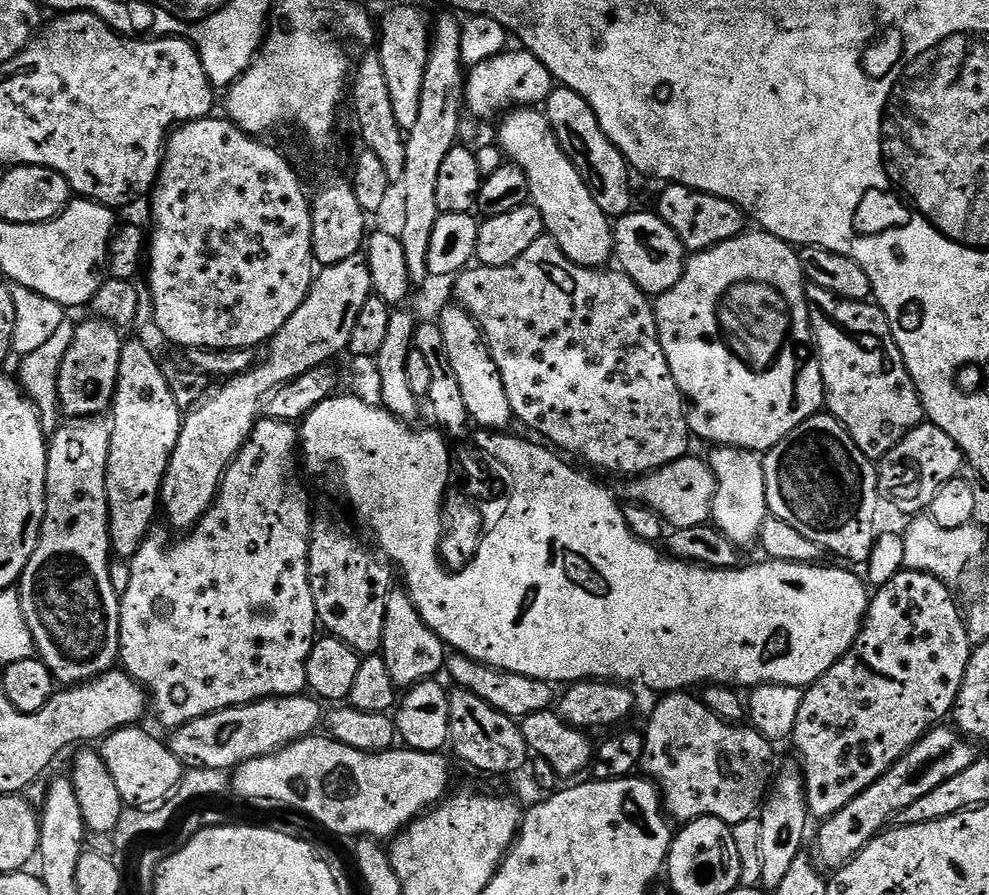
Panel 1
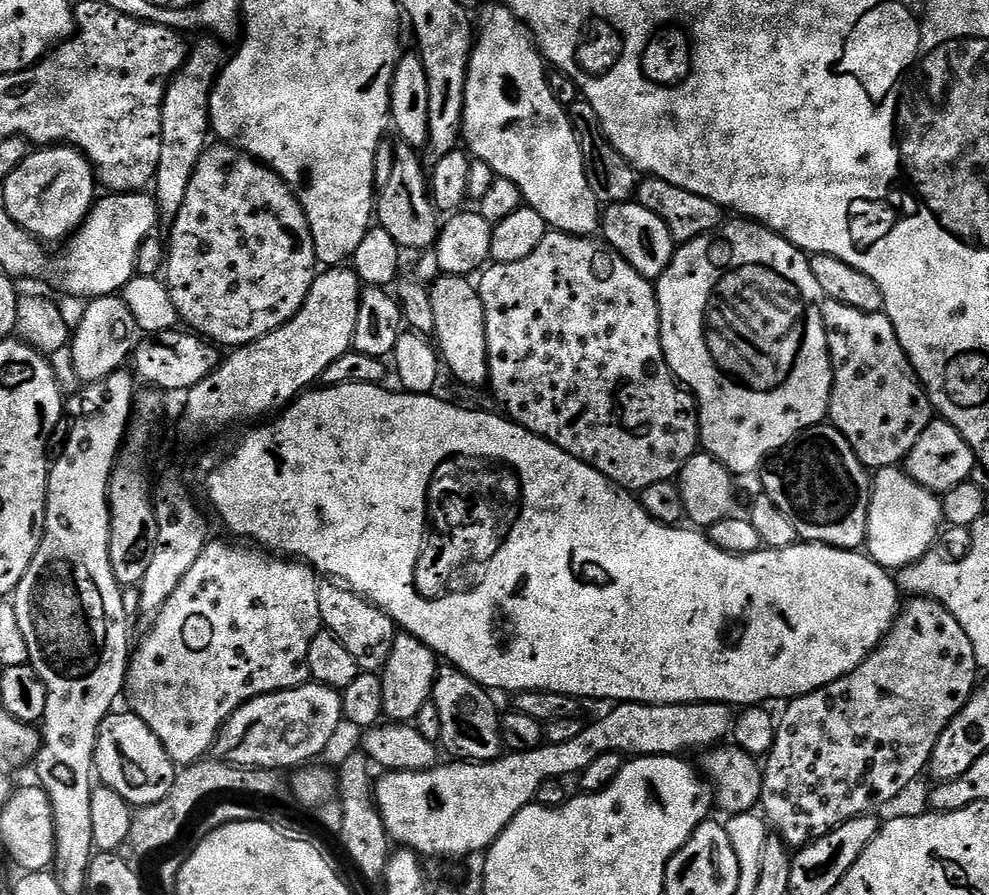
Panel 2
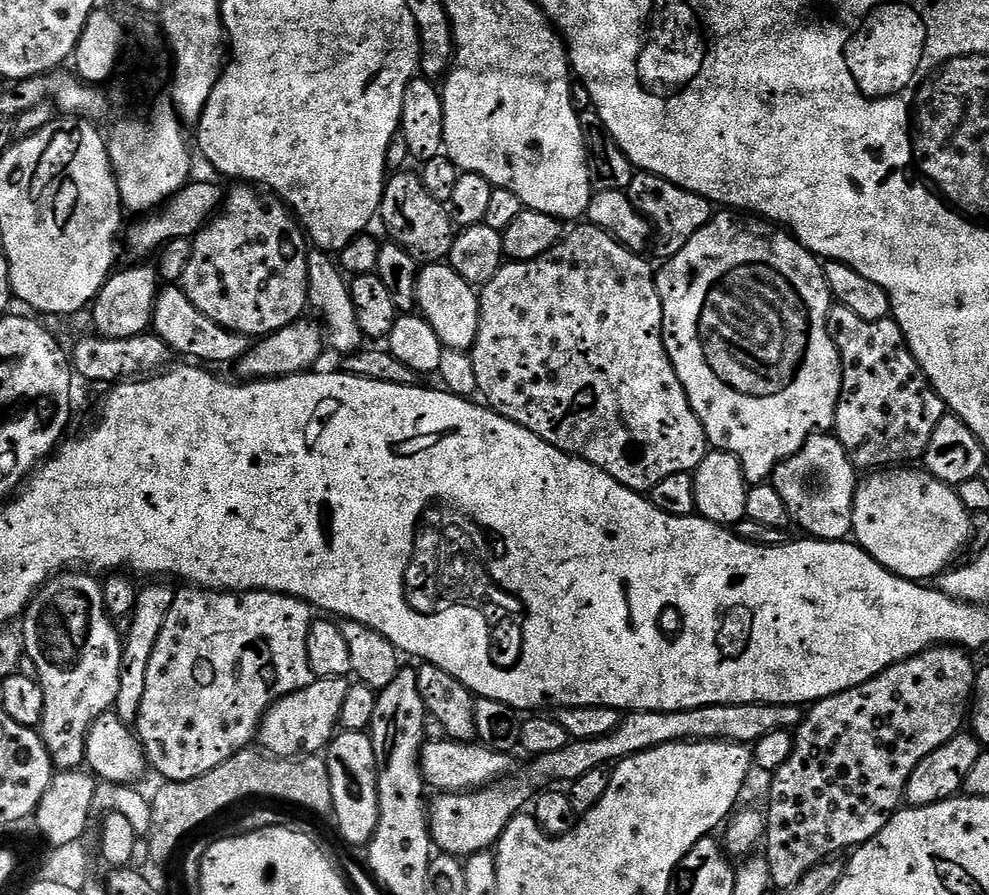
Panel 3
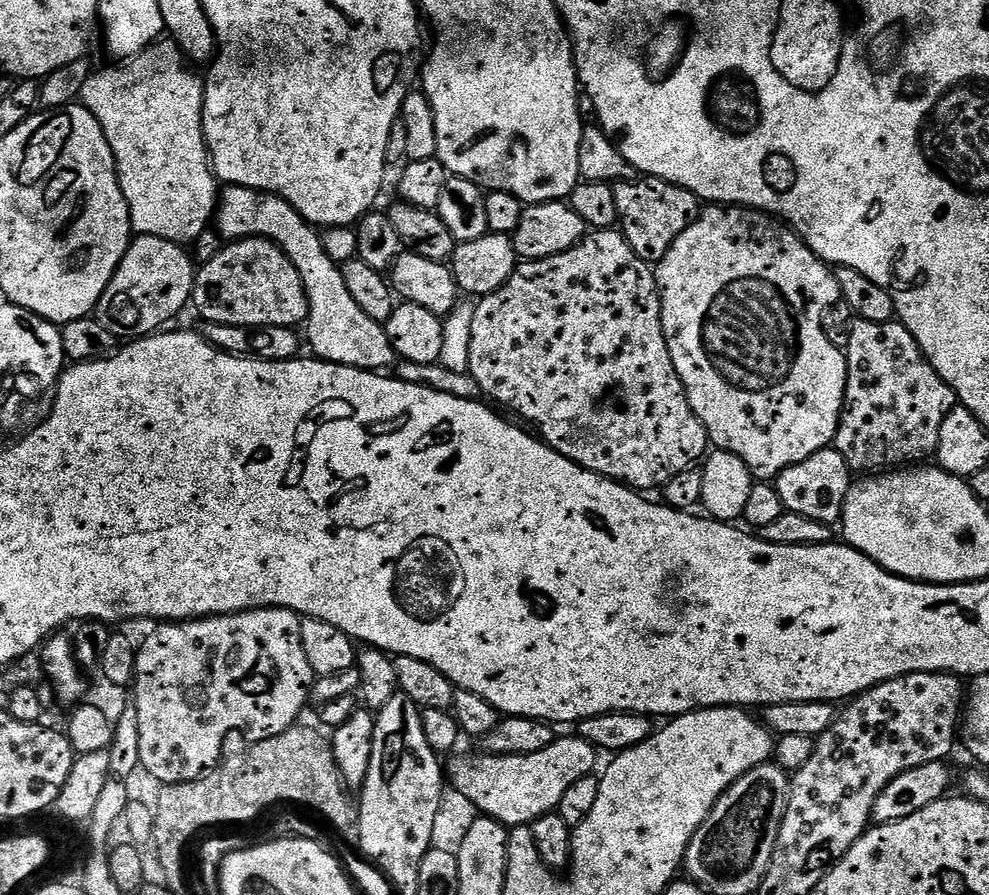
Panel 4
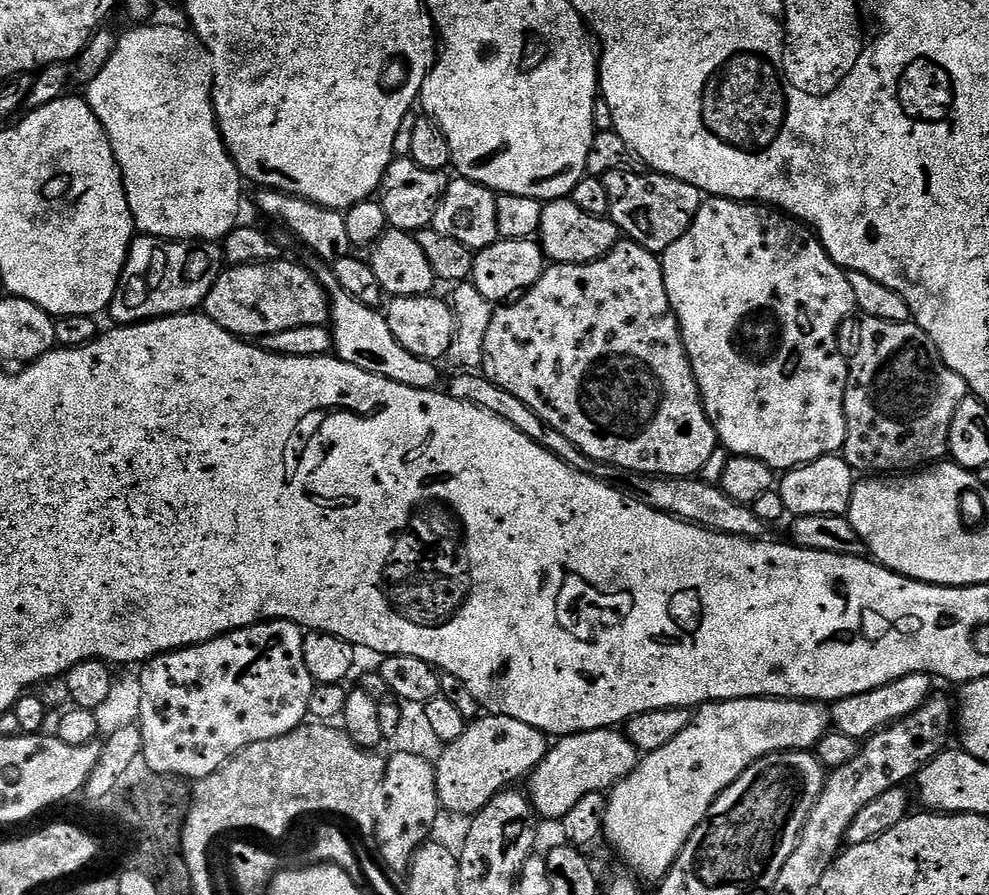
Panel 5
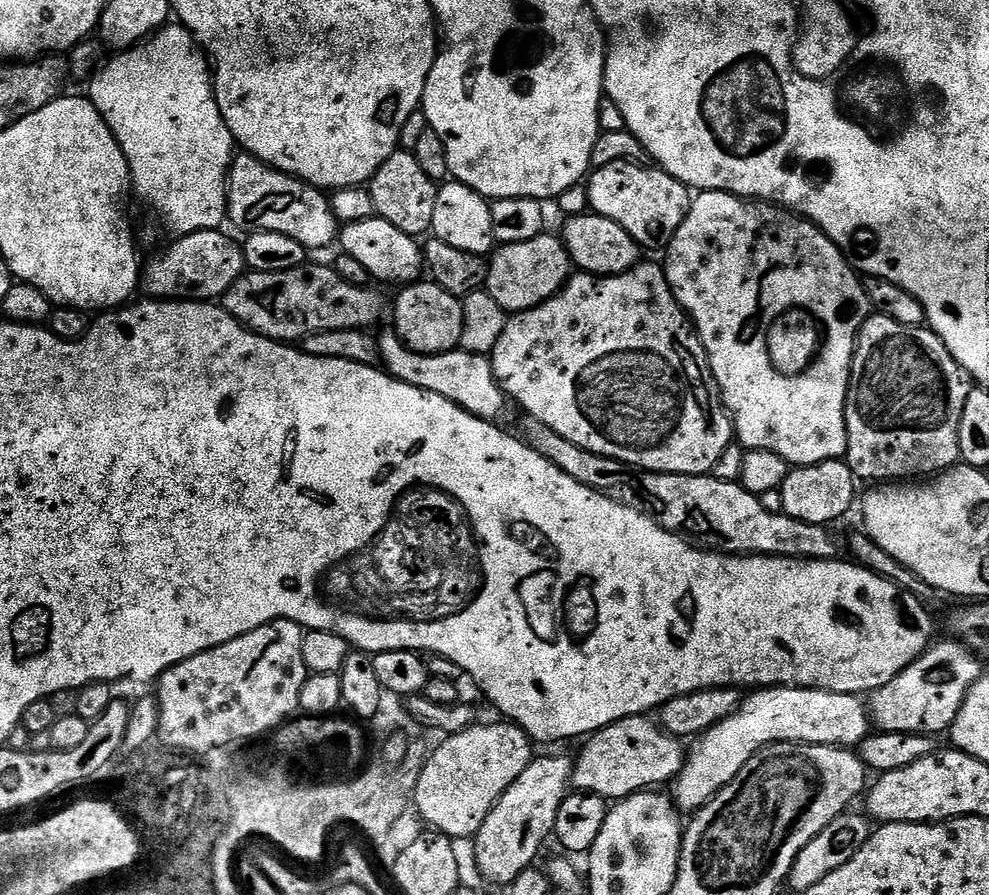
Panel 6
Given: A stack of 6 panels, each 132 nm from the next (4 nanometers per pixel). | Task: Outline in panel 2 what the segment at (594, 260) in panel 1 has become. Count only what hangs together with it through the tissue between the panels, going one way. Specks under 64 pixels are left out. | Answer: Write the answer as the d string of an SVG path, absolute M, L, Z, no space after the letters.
M492 4L478 20L478 35L468 57L468 73L464 86L464 122L462 140L467 151L486 166L495 170L501 180L514 182L522 190L524 204L538 210L549 229L571 236L595 237L602 228L602 205L596 199L590 182L586 182L586 170L576 131L566 108L551 93L550 72L540 55L527 26L508 8Z

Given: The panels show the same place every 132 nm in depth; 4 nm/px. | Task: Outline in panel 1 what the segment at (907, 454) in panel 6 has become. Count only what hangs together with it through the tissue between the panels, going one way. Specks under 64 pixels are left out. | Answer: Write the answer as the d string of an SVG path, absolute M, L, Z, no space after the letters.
M817 284L807 285L806 298L814 347L820 358L827 411L847 430L850 438L854 438L854 446L858 446L862 454L878 462L886 453L894 450L894 446L898 446L902 438L906 438L909 428L917 428L925 419L920 395L894 342L890 322L879 304L862 300L843 300L841 296L830 294L830 290L822 290L822 286Z

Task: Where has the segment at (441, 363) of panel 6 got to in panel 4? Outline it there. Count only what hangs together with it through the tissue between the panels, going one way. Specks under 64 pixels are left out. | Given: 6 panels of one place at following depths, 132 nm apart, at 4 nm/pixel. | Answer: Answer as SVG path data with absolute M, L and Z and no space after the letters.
M225 187L214 218L214 228L228 242L260 236L274 242L290 258L308 295L306 344L307 347L308 344L312 347L311 355L315 359L351 368L365 368L367 372L388 370L397 363L398 357L388 341L385 325L374 322L374 318L365 314L362 306L358 306L358 302L350 298L350 290L346 290L346 282L340 273L341 265L335 264L330 254L326 254L323 235L310 221L302 218L302 214L298 214L298 210L290 206L290 202L272 192Z

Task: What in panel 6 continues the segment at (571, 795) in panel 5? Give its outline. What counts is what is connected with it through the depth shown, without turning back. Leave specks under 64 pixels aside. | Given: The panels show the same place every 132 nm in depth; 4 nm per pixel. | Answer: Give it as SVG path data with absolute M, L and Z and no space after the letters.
M647 715L622 718L601 732L593 732L583 744L580 757L574 760L571 787L578 792L593 792L609 802L660 786L656 784L667 785L679 773L686 755L685 745Z

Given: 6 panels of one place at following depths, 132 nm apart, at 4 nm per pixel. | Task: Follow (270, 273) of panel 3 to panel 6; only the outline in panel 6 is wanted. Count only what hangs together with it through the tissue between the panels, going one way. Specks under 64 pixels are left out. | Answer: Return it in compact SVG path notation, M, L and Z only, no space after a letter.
M309 263L307 267L294 270L282 270L282 274L269 272L245 271L238 277L222 297L222 307L246 328L252 329L259 336L269 336L272 340L281 342L303 342L310 334L329 332L330 330L354 330L362 328L371 329L371 324L380 316L384 304L376 292L371 292L371 287L354 286L346 282L336 272L335 267L324 264Z

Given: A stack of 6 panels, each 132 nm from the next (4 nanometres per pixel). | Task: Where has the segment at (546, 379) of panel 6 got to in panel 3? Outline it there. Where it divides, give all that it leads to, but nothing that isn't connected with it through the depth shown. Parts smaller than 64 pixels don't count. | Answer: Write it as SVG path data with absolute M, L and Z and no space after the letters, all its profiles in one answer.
M587 222L576 227L580 226L581 228L576 228L573 232L571 229L549 252L538 258L505 263L498 270L498 274L494 274L494 278L490 278L490 282L479 289L480 325L478 338L470 349L474 362L474 378L478 378L476 391L481 397L484 395L483 403L499 416L505 416L510 422L538 434L538 438L542 438L547 444L553 444L567 456L577 456L579 460L598 466L598 470L610 474L610 478L614 478L622 486L644 494L670 474L695 473L702 458L710 451L708 436L704 433L702 422L690 406L686 390L670 362L664 345L662 302L656 289L654 268L643 260L643 255L622 246L602 229L593 228Z

